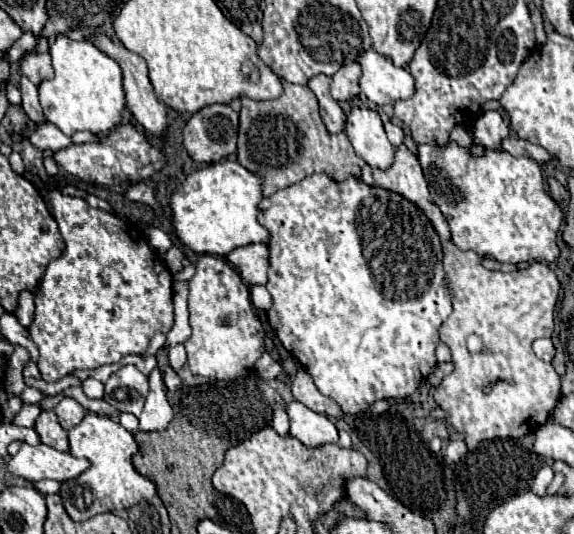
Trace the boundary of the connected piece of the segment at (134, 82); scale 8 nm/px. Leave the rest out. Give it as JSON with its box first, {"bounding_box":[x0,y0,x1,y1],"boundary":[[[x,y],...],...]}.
{"bounding_box":[90,35,168,133],"boundary":[[[94,35],[90,39],[98,49],[102,49],[106,55],[110,55],[120,67],[122,67],[122,75],[124,75],[124,91],[126,91],[126,105],[128,109],[132,111],[132,115],[138,119],[138,123],[148,129],[148,131],[154,131],[154,133],[162,133],[168,119],[166,119],[166,105],[162,101],[156,99],[154,91],[152,91],[152,85],[150,85],[150,79],[148,79],[148,69],[146,69],[146,61],[136,55],[136,53],[130,53],[126,47],[122,45],[116,45],[112,43],[108,37],[104,35]]]}

